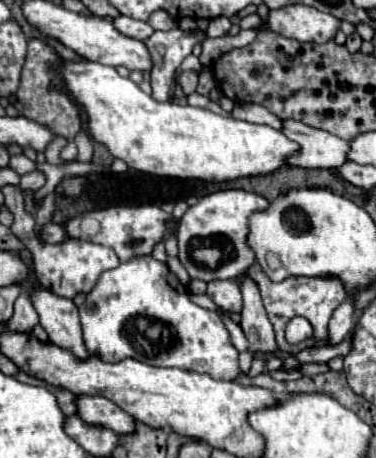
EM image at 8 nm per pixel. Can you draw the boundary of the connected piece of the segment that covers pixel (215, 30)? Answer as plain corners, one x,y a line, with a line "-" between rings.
218,16
218,18
212,18
210,20
210,26
206,30
206,36
208,38
218,38
218,36
226,36
228,30
230,30
232,22
226,18
226,16

